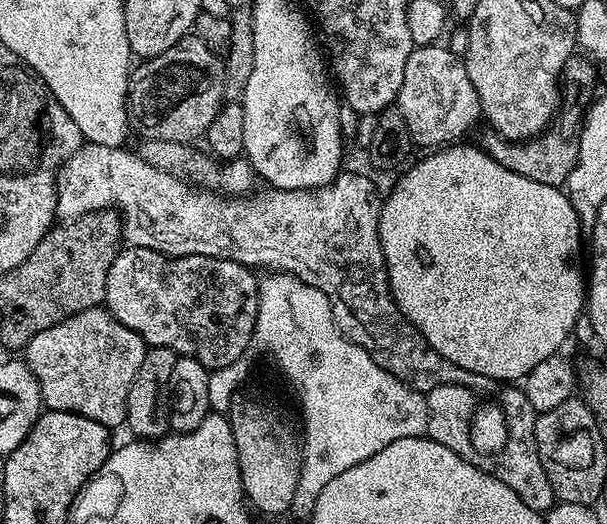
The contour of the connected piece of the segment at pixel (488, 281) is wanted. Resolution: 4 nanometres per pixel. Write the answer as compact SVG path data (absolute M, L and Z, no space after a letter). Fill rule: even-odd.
M450 144L445 148L435 149L427 158L422 158L398 183L394 191L385 195L382 203L382 215L378 221L378 235L382 241L382 251L386 261L386 271L390 281L390 294L394 302L402 309L402 315L413 324L424 336L424 340L441 358L464 368L473 374L484 376L488 380L494 378L502 384L514 384L526 377L540 360L548 360L548 356L559 353L563 349L566 338L573 335L574 326L583 317L584 303L588 298L588 290L584 278L570 267L570 253L578 246L578 230L580 223L568 196L557 186L540 184L525 179L516 172L509 171L504 165L497 163L492 156L485 153L477 145Z

